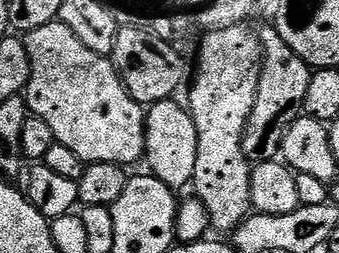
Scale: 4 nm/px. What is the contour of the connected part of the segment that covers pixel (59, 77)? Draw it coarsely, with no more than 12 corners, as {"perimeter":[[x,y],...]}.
{"perimeter":[[60,22],[24,33],[28,111],[85,164],[145,154],[146,109]]}

